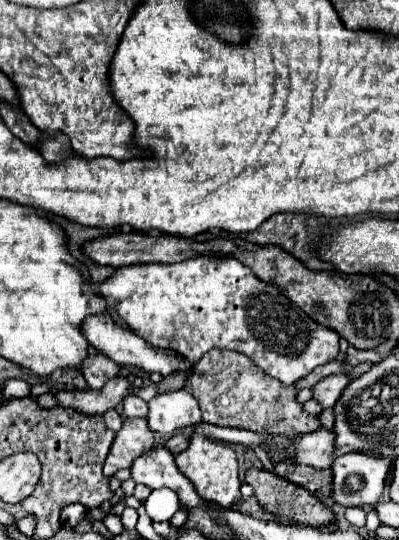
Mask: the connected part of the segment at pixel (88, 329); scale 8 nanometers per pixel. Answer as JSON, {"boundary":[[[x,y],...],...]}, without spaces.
{"boundary":[[[100,314],[100,316],[90,316],[90,320],[84,320],[82,324],[82,332],[84,336],[88,338],[88,342],[104,352],[108,358],[112,358],[114,362],[118,362],[120,366],[136,366],[148,374],[152,372],[158,372],[162,376],[168,376],[172,372],[178,370],[182,358],[176,354],[176,352],[170,352],[170,350],[162,350],[162,348],[154,348],[150,342],[142,340],[138,334],[130,332],[128,328],[122,328],[118,324],[114,324],[114,320],[106,314]]]}

